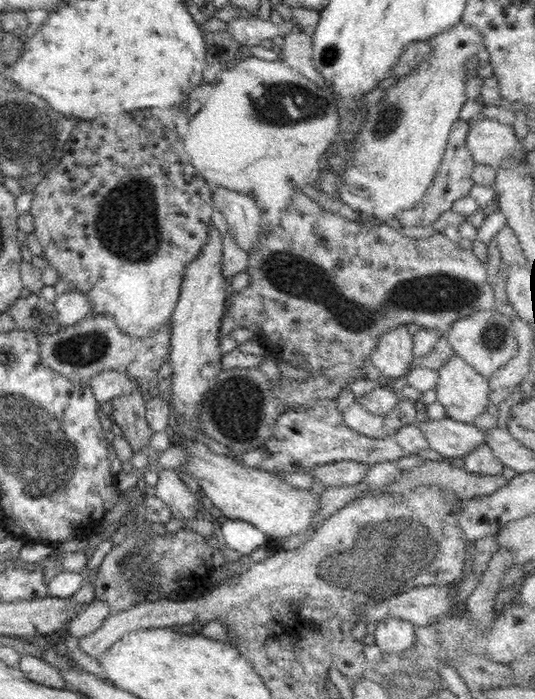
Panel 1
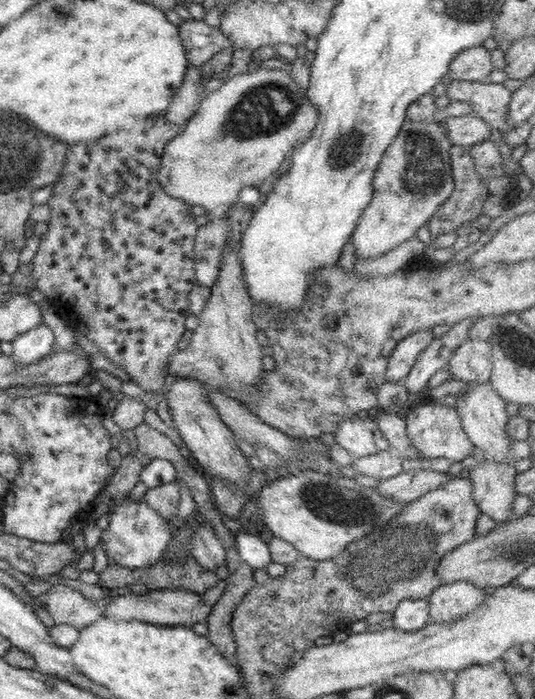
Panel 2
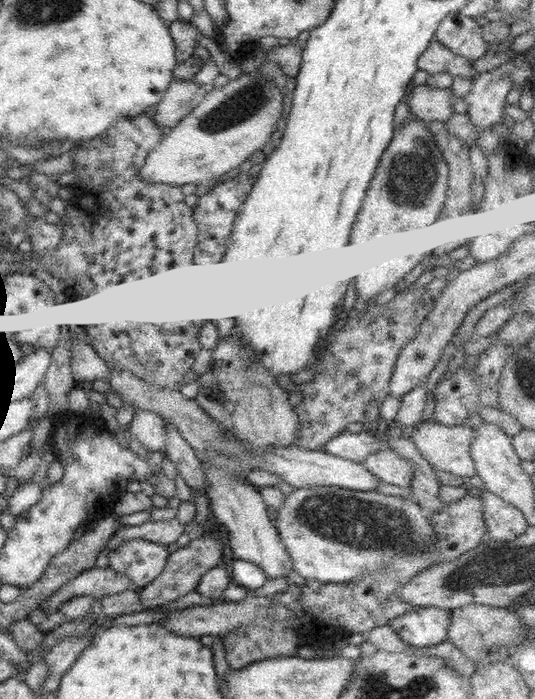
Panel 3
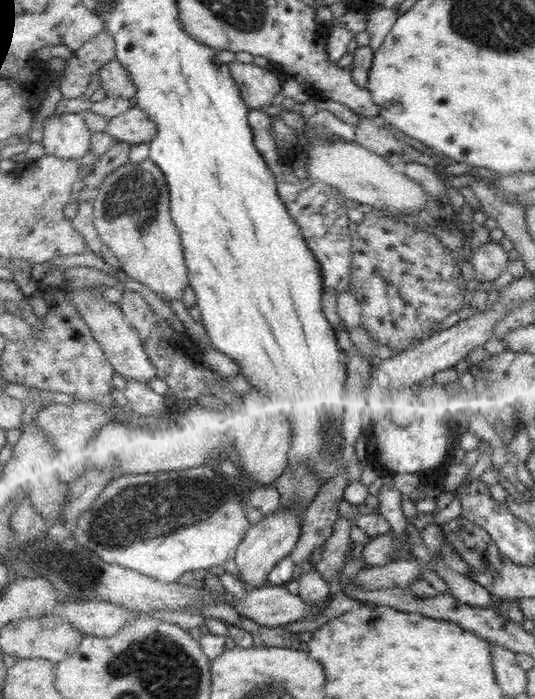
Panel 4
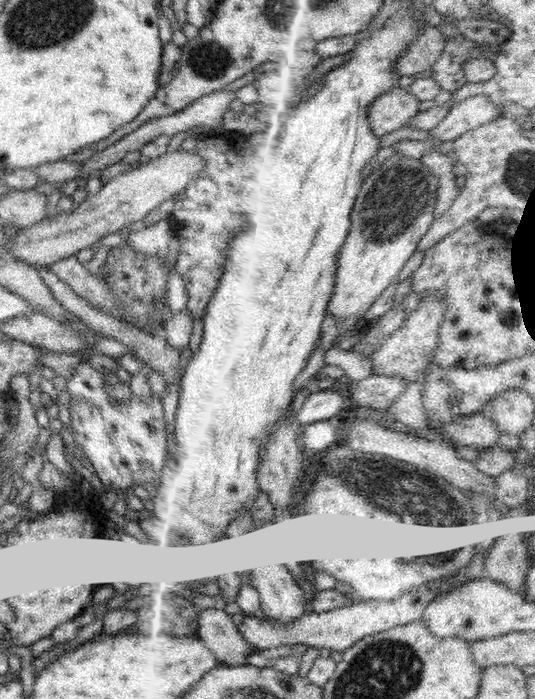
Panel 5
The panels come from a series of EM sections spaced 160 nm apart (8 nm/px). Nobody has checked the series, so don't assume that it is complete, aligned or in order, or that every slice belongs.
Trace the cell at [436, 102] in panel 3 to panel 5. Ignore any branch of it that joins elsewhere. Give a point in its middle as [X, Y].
[394, 109]

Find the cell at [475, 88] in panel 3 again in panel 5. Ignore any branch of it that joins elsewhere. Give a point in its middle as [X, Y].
[476, 111]

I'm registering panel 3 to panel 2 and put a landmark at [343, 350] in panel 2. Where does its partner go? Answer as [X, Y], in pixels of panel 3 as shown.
[351, 355]

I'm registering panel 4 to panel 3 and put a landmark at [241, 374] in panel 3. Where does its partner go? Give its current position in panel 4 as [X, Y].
[308, 344]

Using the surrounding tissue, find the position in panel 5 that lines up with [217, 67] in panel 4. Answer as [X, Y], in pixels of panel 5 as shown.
[325, 59]

